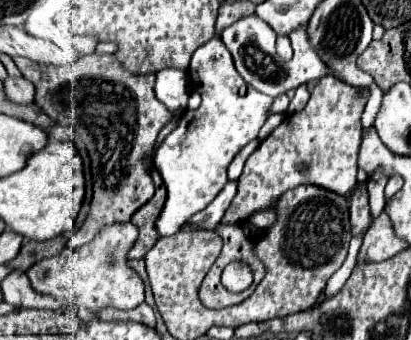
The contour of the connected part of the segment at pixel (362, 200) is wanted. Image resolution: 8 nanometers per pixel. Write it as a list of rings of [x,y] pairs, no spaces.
[[[360,184],[360,188],[352,194],[350,224],[352,224],[352,236],[364,234],[368,230],[368,226],[372,224],[372,214],[368,208],[368,192],[366,192],[364,184]]]

